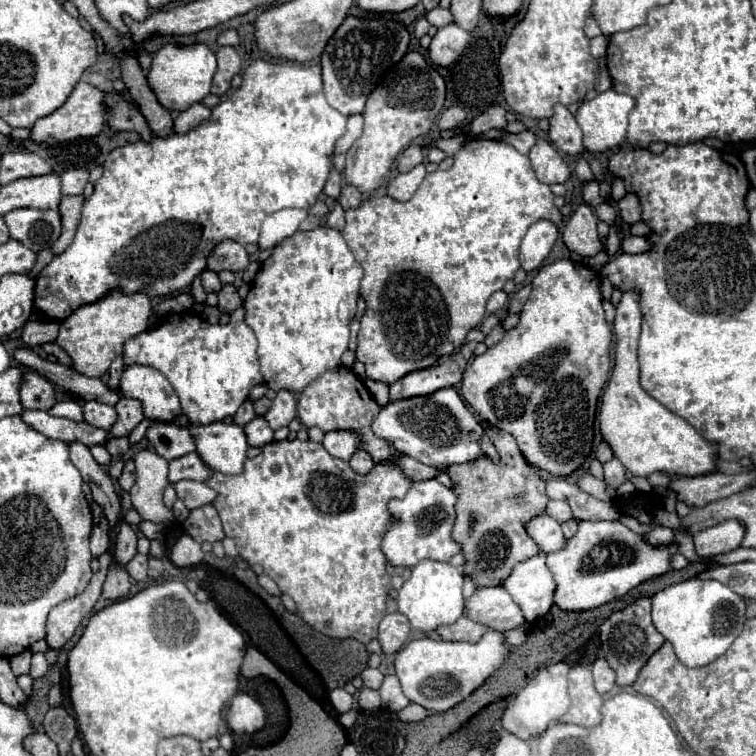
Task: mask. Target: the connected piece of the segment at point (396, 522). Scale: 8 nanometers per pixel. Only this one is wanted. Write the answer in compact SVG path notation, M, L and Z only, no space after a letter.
M437 479L417 481L409 487L403 499L391 499L387 503L393 515L389 531L383 535L381 551L389 565L393 567L415 567L423 559L449 561L459 553L459 545L451 539L451 527L455 523L455 493L453 489L441 485Z

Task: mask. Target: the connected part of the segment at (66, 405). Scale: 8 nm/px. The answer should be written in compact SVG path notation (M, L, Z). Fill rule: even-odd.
M57 401L47 413L53 417L67 417L73 421L83 421L83 409L75 401Z

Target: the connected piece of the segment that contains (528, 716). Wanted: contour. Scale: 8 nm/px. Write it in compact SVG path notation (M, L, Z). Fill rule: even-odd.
M555 663L545 667L537 677L533 677L527 687L515 697L515 701L507 707L501 717L501 725L507 733L517 735L519 739L533 739L533 735L543 735L553 721L559 721L561 715L569 709L569 695L567 695L567 671L569 665Z

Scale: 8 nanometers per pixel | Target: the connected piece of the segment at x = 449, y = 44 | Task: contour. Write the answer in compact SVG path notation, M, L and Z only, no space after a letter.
M455 23L441 27L431 45L429 45L429 57L433 59L433 63L437 65L451 65L453 61L459 59L459 55L467 49L471 35L467 31L463 31L461 27L457 27Z

